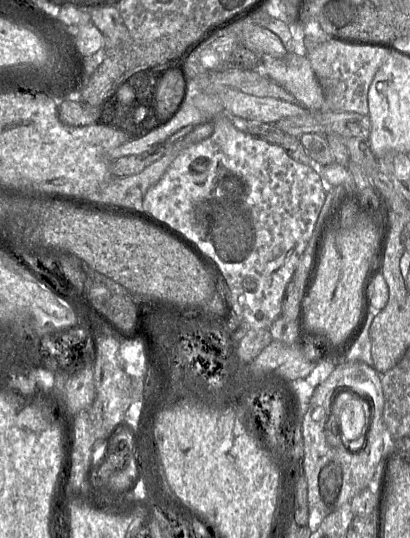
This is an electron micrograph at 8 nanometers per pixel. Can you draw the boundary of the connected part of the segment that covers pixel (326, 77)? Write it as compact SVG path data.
M335 37L313 50L308 50L307 58L324 91L325 109L369 115L368 90L378 68L390 51L390 46L386 44L348 44Z

